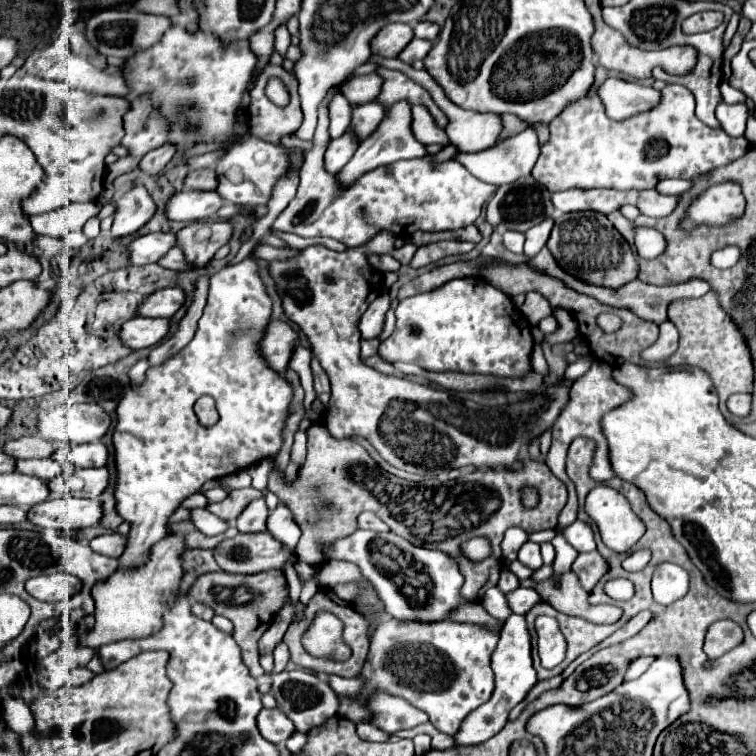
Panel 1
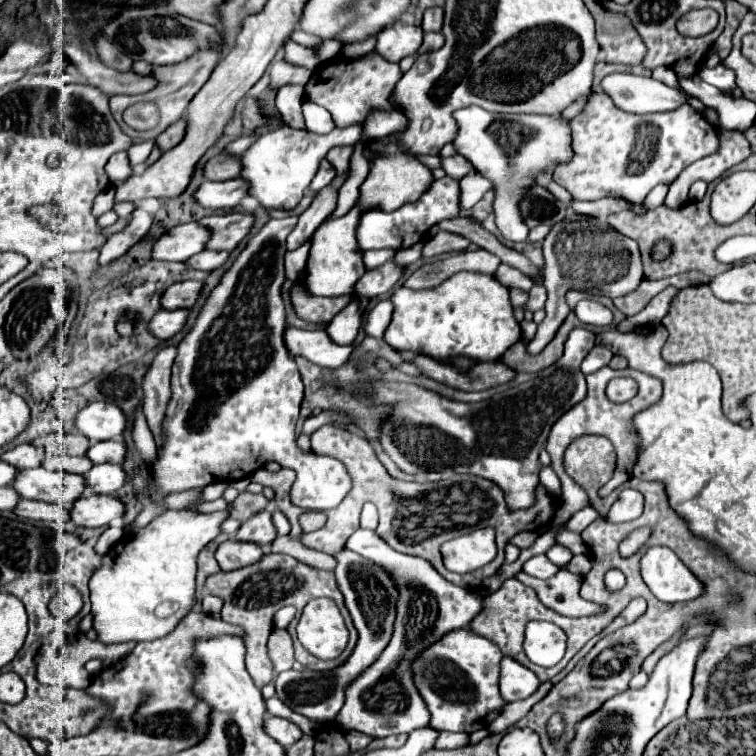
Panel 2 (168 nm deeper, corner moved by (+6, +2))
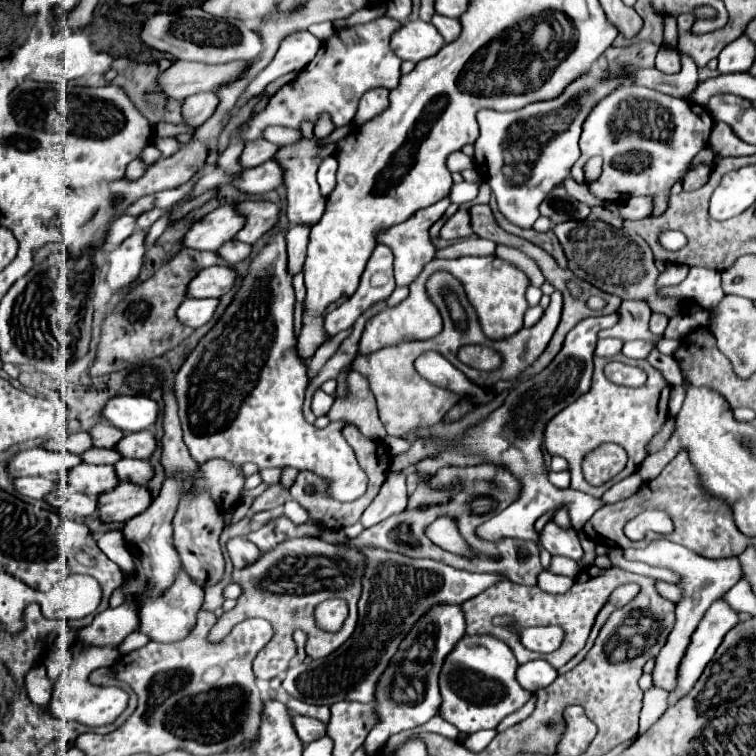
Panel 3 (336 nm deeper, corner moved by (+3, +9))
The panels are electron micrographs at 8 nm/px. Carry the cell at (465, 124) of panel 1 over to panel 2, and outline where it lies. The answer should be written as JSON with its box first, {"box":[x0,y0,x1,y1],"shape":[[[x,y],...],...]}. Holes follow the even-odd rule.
{"box":[452,106,572,242],"shape":[[[478,106],[456,110],[454,120],[458,124],[458,136],[452,142],[456,152],[466,156],[482,176],[494,182],[494,214],[498,230],[506,240],[524,242],[528,238],[528,226],[522,222],[518,202],[536,176],[572,156],[568,122],[560,120],[558,116],[542,114],[502,116],[486,112]]]}

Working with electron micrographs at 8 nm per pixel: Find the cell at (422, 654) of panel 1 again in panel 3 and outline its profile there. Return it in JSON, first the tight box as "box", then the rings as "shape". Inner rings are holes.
{"box":[441,635,531,733],"shape":[[[465,635],[457,643],[457,647],[447,655],[441,669],[441,717],[453,723],[461,733],[495,729],[509,713],[521,709],[531,699],[531,693],[527,689],[521,689],[517,681],[517,667],[519,663],[513,651],[503,641],[491,635]]]}

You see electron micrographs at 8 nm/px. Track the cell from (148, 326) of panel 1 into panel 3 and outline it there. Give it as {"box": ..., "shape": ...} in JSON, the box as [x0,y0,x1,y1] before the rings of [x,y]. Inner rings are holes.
{"box":[177,299,219,329],"shape":[[[185,299],[183,305],[177,309],[177,317],[183,325],[197,329],[213,319],[217,305],[219,299]]]}

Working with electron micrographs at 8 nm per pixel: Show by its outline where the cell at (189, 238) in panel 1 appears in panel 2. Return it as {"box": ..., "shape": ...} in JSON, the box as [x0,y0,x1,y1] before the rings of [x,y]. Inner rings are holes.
{"box":[198,212,254,252],"shape":[[[228,212],[228,214],[214,214],[198,220],[204,228],[210,228],[210,240],[206,242],[206,250],[226,250],[232,252],[240,240],[248,234],[254,216]]]}

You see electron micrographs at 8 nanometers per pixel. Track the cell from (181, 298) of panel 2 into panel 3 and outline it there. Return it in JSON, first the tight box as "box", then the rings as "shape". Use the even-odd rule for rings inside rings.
{"box":[189,265,237,297],"shape":[[[215,265],[199,271],[189,283],[189,297],[221,297],[231,291],[237,279],[237,271],[229,265]]]}

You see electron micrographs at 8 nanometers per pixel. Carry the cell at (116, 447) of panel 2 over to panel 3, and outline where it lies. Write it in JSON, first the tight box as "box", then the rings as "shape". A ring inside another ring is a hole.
{"box":[115,431,157,459],"shape":[[[139,431],[139,433],[129,433],[125,435],[119,445],[115,447],[123,457],[133,457],[133,459],[149,459],[157,447],[155,435],[151,431]]]}

